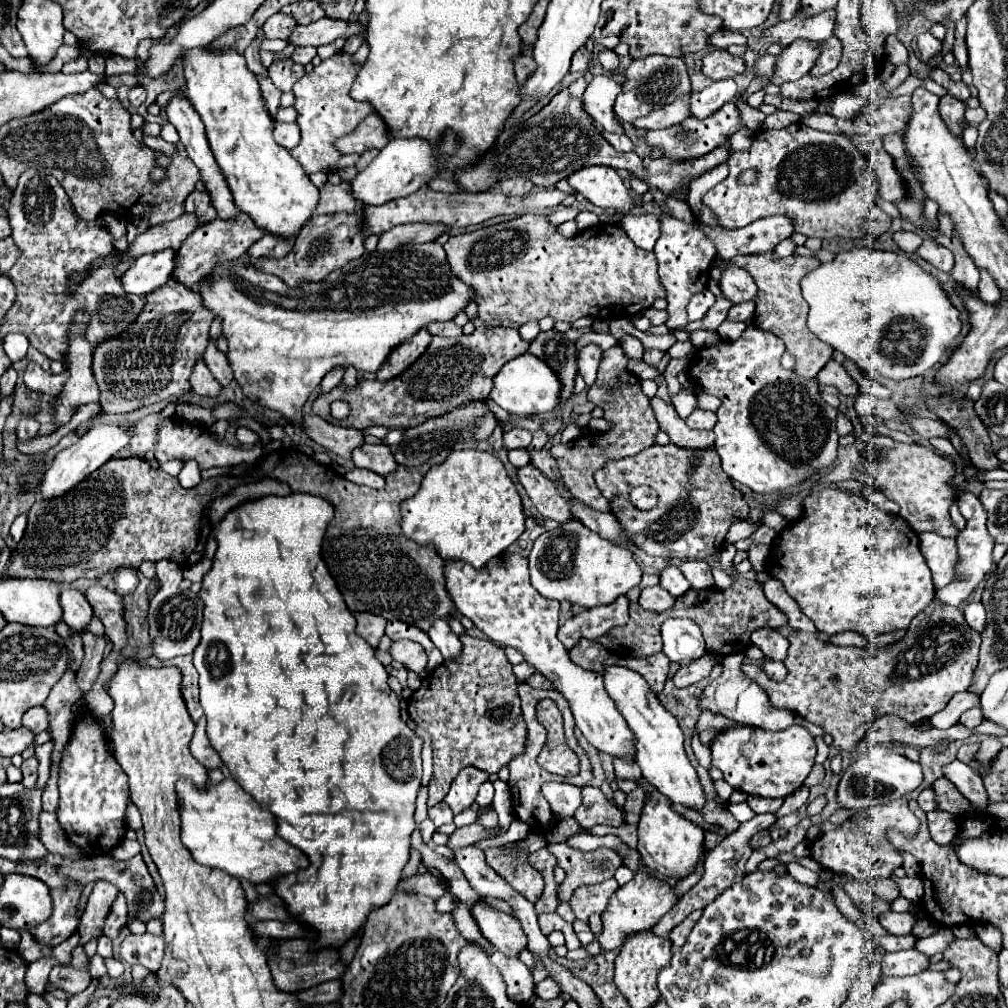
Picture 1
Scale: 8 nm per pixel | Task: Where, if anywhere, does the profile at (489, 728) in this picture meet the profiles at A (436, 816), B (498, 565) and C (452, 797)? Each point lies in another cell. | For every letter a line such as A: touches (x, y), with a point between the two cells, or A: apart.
A: touches (436, 804)
B: touches (495, 642)
C: touches (458, 773)

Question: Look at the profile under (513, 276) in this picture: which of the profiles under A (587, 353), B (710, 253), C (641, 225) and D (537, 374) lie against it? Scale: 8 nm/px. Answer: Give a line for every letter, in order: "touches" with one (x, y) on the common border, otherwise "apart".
A: apart
B: touches (658, 274)
C: touches (632, 240)
D: apart

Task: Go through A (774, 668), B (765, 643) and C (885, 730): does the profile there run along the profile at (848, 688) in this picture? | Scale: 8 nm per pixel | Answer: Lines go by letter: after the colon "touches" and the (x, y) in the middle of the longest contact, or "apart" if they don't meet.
A: touches (772, 678)
B: touches (788, 649)
C: touches (885, 715)

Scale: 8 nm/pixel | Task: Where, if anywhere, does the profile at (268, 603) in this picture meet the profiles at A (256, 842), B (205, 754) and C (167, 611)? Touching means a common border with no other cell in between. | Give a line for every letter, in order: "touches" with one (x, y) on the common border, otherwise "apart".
A: touches (276, 829)
B: touches (210, 741)
C: touches (201, 622)

